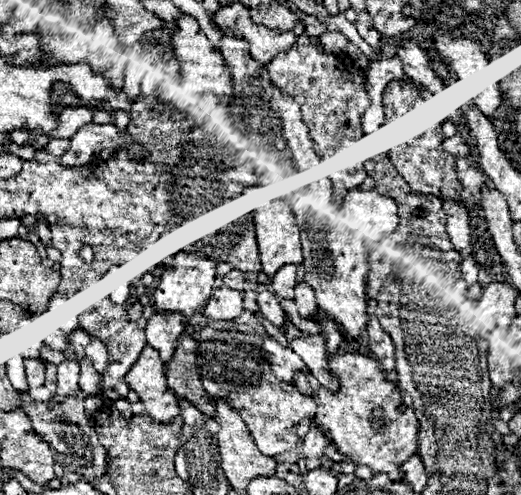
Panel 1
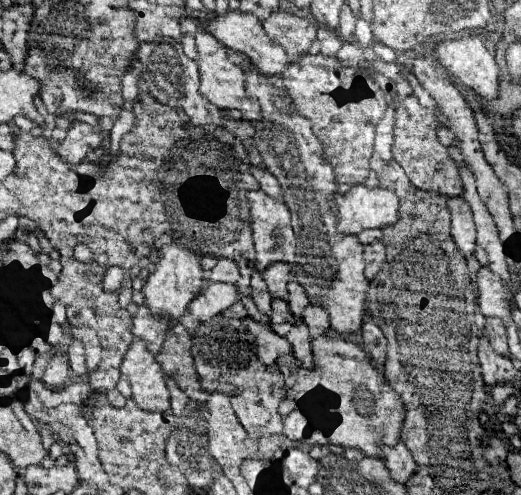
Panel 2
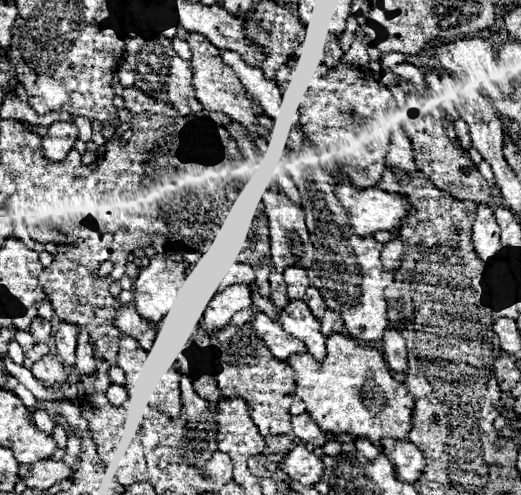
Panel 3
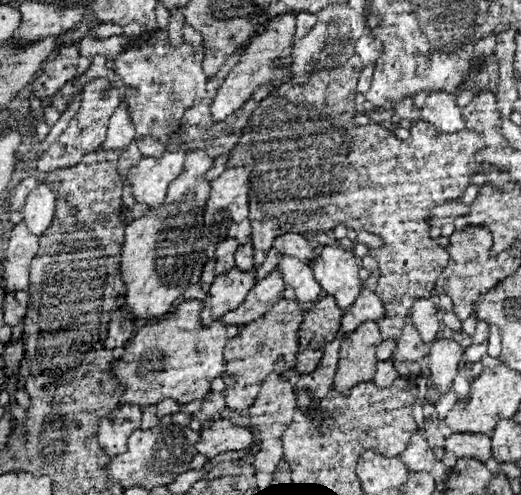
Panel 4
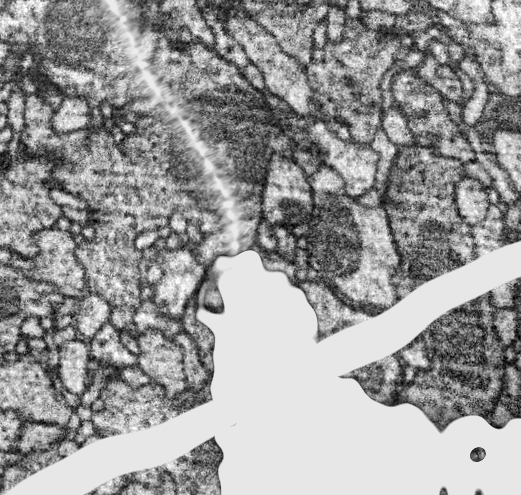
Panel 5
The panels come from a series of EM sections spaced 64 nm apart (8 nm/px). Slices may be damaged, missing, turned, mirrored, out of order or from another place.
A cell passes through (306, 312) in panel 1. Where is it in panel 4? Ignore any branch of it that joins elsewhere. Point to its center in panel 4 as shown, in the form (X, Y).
(207, 277)

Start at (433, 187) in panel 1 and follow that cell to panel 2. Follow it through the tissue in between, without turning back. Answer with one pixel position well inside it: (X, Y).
(416, 147)

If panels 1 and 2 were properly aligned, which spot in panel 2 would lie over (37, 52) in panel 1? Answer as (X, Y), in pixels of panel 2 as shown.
(34, 55)

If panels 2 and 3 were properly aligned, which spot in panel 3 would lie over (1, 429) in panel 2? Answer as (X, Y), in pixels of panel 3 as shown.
(1, 425)

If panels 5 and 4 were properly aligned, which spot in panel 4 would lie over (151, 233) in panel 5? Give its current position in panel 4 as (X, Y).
(366, 235)

